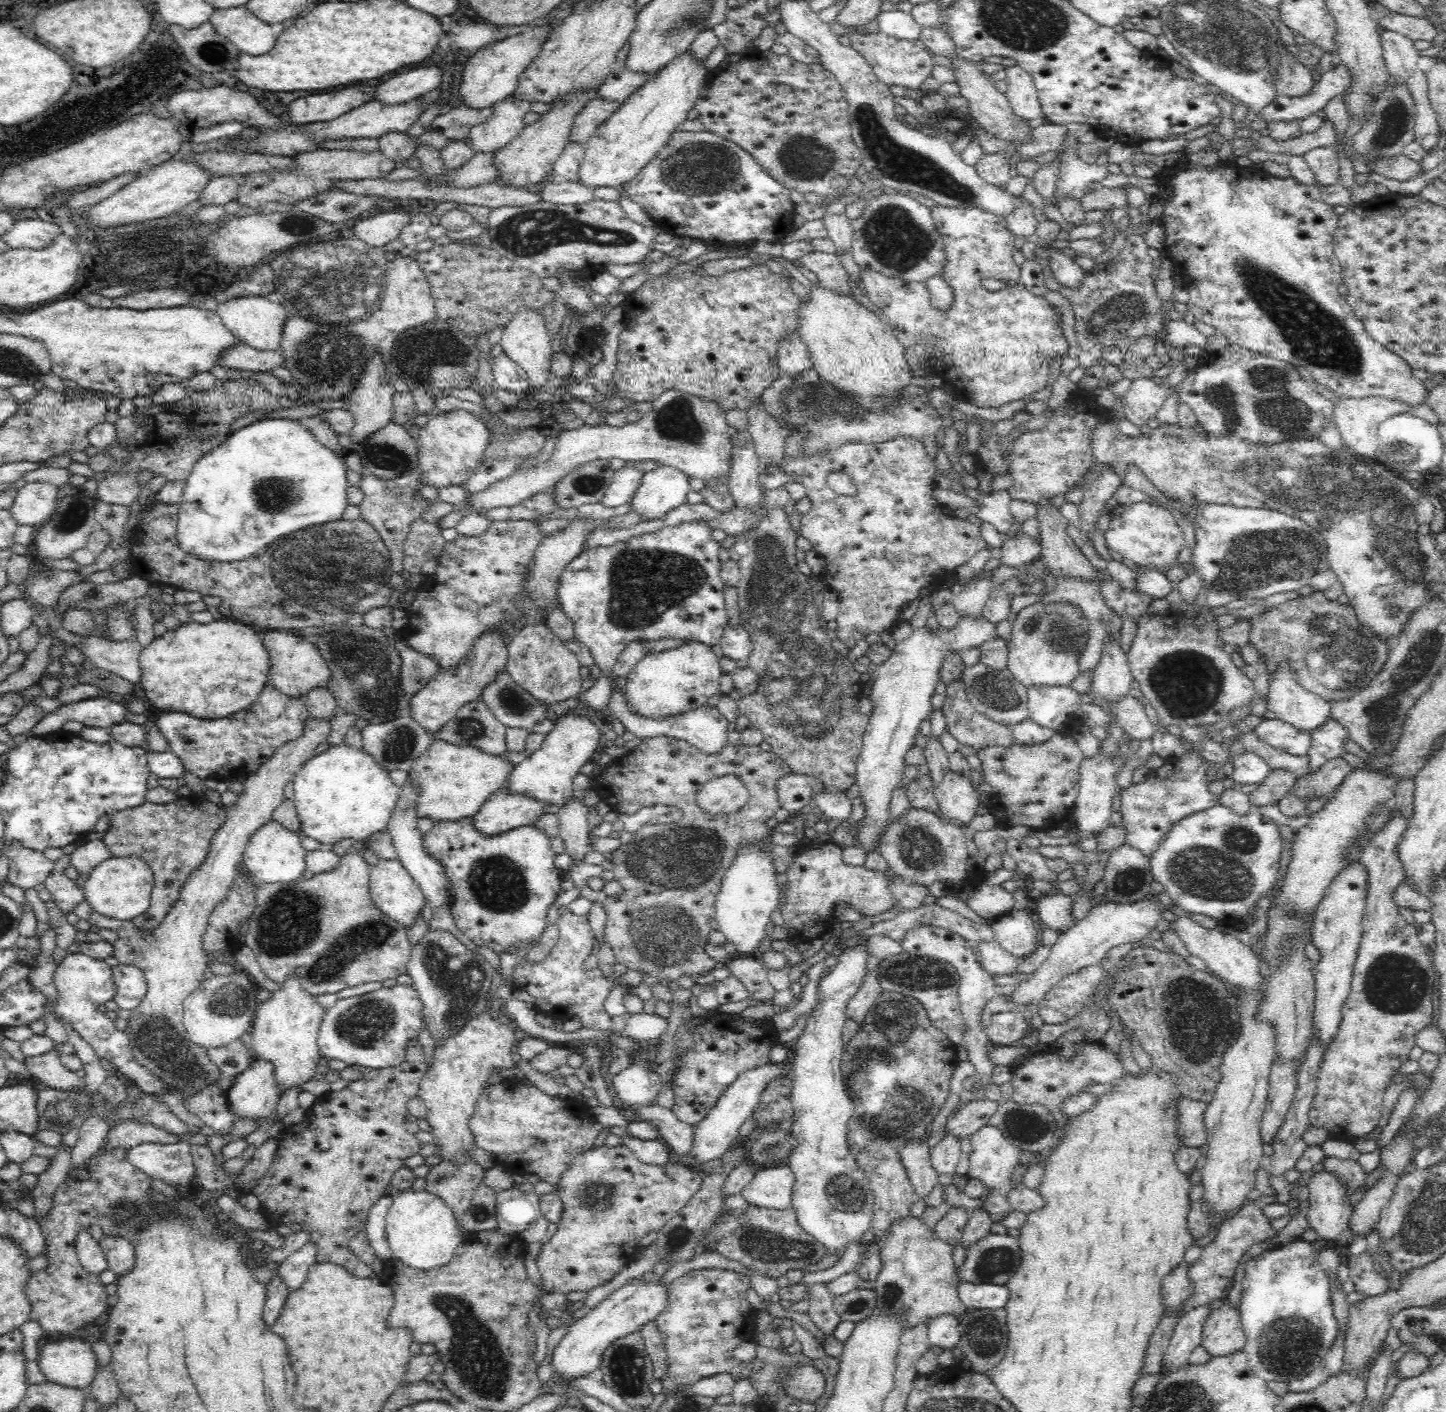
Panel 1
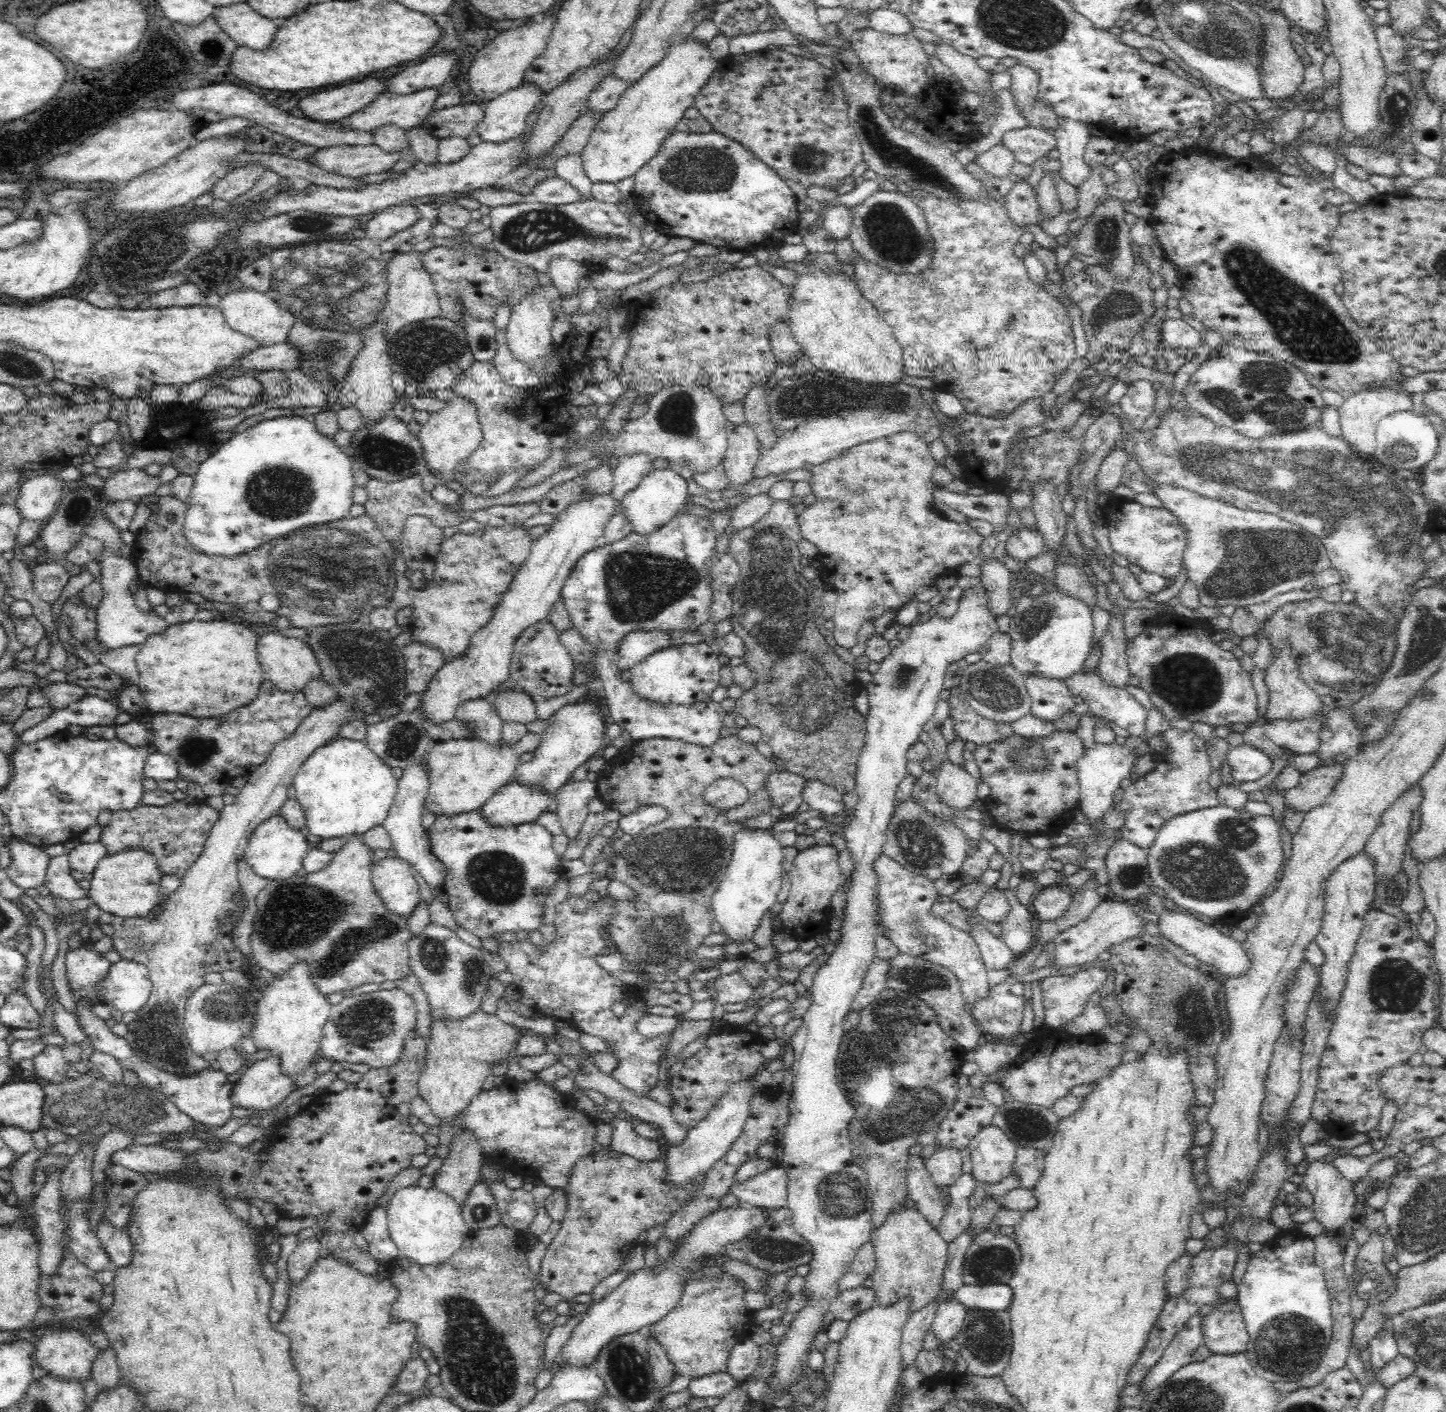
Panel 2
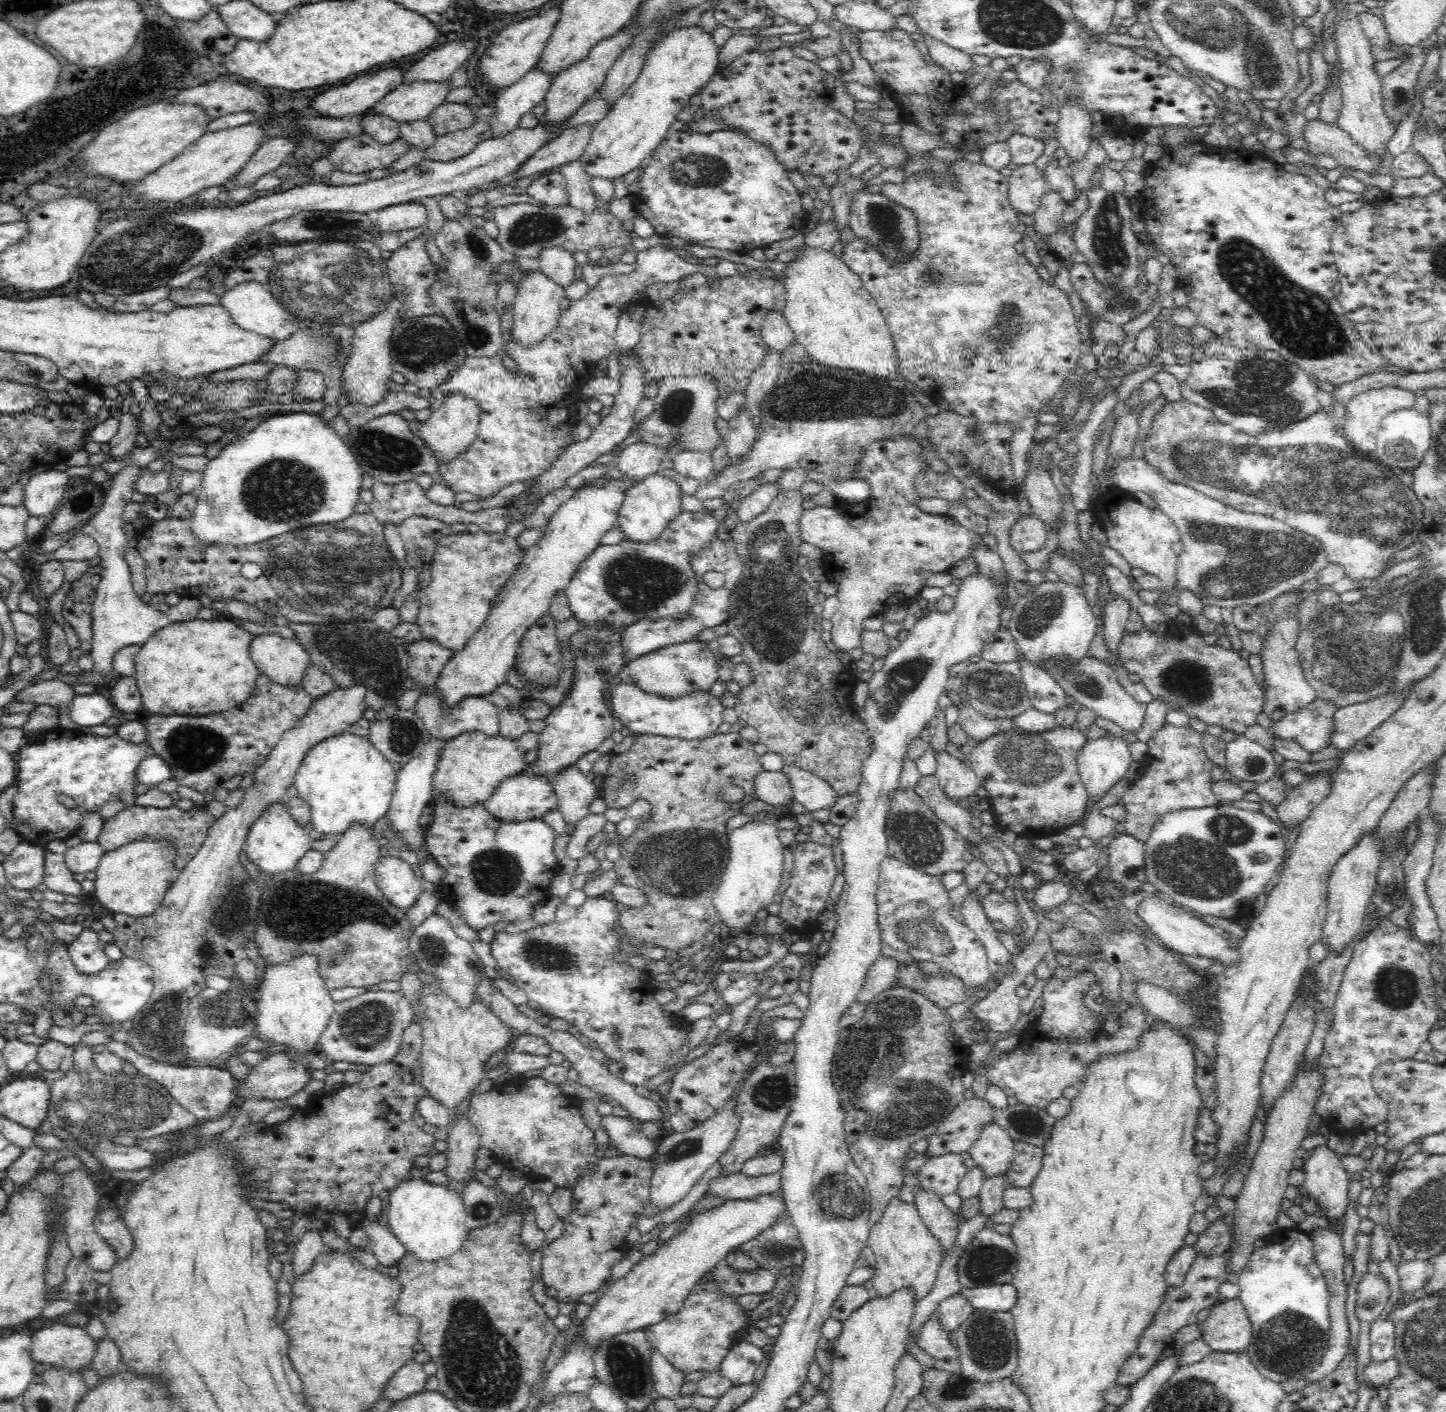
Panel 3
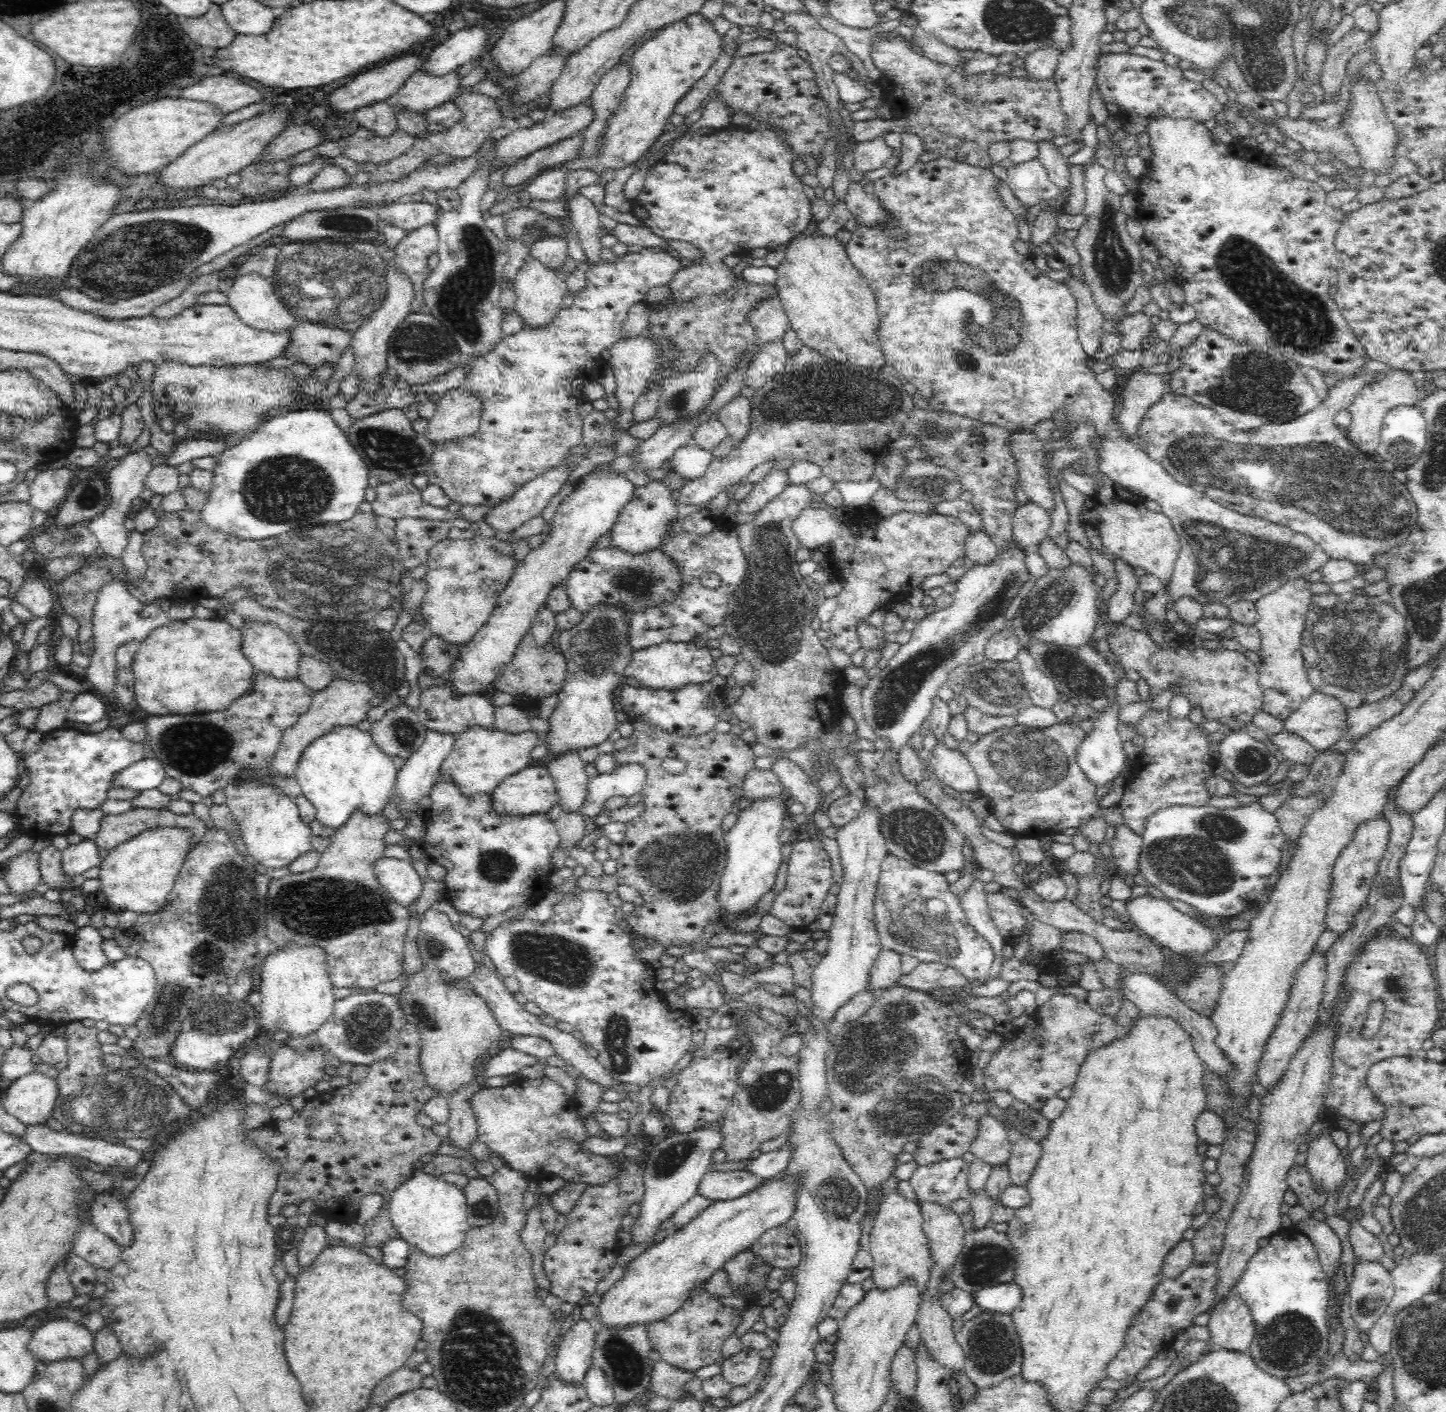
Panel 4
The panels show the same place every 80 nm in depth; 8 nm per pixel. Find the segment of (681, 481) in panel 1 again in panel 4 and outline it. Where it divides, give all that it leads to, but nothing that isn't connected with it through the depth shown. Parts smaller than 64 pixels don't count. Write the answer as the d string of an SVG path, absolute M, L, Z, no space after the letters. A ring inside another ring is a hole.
M652 479L646 486L636 487L634 496L619 512L617 521L608 532L610 546L625 553L645 553L663 546L663 538L670 528L671 520L677 515L677 504L674 502L673 491L662 481Z

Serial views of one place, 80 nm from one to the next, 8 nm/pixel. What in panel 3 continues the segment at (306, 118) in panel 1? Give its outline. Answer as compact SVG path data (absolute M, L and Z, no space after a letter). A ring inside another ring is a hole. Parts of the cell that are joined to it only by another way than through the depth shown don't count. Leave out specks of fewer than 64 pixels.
M411 66L380 69L378 72L360 76L339 87L332 87L315 98L312 108L320 117L342 116L367 112L389 92L403 83L403 74Z

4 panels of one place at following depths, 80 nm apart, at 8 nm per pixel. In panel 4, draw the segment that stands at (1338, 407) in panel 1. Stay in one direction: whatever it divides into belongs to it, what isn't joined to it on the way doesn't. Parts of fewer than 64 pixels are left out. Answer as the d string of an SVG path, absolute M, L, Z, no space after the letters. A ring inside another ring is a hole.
M1389 368L1377 372L1374 382L1361 388L1348 408L1352 414L1351 425L1343 431L1352 445L1366 454L1377 450L1381 439L1381 424L1386 412L1398 404L1418 405L1416 378L1418 376L1412 372Z

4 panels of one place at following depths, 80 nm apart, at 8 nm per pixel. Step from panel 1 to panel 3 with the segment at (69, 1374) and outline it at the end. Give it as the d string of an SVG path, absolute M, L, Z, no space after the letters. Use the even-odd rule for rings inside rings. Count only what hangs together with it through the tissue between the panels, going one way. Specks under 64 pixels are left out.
M54 1323L31 1335L30 1354L35 1362L58 1368L78 1368L91 1364L96 1341L79 1326Z

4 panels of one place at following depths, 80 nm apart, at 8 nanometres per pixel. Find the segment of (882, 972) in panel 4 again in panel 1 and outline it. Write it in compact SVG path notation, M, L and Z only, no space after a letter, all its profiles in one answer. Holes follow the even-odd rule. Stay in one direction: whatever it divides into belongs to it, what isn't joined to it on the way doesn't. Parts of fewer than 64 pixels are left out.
M870 956L868 959L864 982L847 1002L846 1014L849 1020L855 1020L858 1023L862 1022L864 1014L873 1006L874 1001L883 991L877 976L880 963L881 961L874 956Z

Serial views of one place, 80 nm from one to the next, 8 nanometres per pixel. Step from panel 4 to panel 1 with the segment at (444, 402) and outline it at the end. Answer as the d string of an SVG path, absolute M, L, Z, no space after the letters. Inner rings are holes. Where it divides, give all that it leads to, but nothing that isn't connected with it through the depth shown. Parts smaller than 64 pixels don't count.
M456 408L442 412L429 419L419 428L416 439L421 482L442 488L464 484L476 472L488 446L488 431L480 418L467 410Z

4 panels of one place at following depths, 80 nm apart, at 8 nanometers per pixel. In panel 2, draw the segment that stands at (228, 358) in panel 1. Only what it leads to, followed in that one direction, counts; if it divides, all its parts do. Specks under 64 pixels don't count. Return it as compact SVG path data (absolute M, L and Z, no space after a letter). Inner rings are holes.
M278 342L246 353L237 365L256 370L294 370L299 368L299 351L290 342Z

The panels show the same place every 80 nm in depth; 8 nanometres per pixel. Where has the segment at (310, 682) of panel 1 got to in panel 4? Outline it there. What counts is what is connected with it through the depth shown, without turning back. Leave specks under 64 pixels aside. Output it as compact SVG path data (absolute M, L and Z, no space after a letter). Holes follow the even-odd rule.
M251 618L242 619L244 625L240 629L241 652L253 667L254 676L266 674L279 680L298 678L298 663L300 663L302 655L286 631L271 622L256 622Z

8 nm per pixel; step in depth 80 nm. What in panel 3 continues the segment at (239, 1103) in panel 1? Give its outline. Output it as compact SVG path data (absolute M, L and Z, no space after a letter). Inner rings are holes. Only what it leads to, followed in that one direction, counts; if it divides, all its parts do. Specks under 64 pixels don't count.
M276 1051L258 1063L236 1087L246 1099L284 1100L310 1083L311 1071L306 1063L291 1062L285 1052Z

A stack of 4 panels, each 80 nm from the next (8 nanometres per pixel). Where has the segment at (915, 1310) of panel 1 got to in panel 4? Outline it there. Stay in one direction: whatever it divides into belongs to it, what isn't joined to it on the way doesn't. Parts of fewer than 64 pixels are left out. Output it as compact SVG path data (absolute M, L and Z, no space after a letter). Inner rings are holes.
M897 1191L881 1200L880 1207L874 1214L869 1236L869 1253L873 1258L874 1286L880 1290L888 1290L911 1278L918 1288L924 1292L929 1283L933 1259L930 1256L928 1239L923 1231L923 1218L920 1205L909 1200Z

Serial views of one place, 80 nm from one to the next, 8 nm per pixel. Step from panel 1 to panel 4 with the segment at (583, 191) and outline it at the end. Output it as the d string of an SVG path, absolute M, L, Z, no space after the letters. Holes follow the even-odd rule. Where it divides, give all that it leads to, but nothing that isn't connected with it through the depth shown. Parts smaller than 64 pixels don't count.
M550 168L540 173L525 188L536 201L560 202L566 190L565 168Z

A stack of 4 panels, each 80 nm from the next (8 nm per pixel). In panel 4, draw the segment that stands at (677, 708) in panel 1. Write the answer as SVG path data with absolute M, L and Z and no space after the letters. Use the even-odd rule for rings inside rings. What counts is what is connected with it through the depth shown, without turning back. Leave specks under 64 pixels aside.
M691 641L686 643L657 643L642 650L634 651L630 665L626 667L626 676L638 680L642 687L654 690L675 691L688 684L709 683L717 675L714 658L709 649L700 649Z

